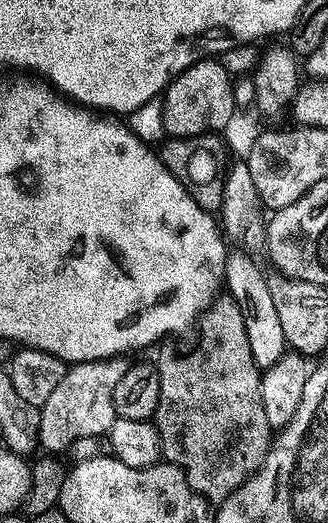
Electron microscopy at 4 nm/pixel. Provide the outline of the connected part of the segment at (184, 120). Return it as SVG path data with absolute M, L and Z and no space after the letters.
M201 59L179 73L162 94L164 106L160 121L168 137L201 137L204 133L221 131L237 116L234 103L233 74L226 71L223 60Z

